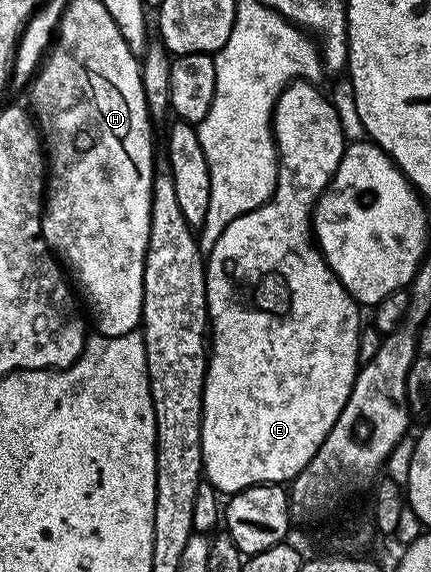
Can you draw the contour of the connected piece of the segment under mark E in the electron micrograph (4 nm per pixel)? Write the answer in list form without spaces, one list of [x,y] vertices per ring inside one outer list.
[[[295,81],[290,86],[285,87],[282,95],[278,98],[278,104],[274,107],[274,143],[278,146],[278,183],[274,187],[274,192],[270,195],[270,200],[264,205],[260,205],[255,211],[244,213],[240,217],[236,217],[236,221],[232,221],[228,225],[228,229],[224,229],[224,233],[220,233],[220,237],[216,241],[216,245],[208,253],[208,258],[205,260],[206,265],[206,313],[208,316],[208,362],[206,364],[206,384],[202,390],[202,470],[204,472],[205,482],[211,483],[218,491],[223,491],[223,496],[229,497],[235,495],[238,491],[243,491],[249,487],[255,487],[257,483],[280,483],[283,485],[289,484],[298,476],[298,474],[306,468],[312,461],[312,457],[320,449],[322,442],[328,437],[328,433],[332,429],[332,425],[336,425],[336,417],[340,417],[340,413],[344,409],[344,405],[348,401],[348,397],[352,393],[352,385],[355,377],[358,376],[358,335],[364,326],[364,320],[358,316],[360,304],[358,300],[348,293],[348,289],[336,277],[336,273],[326,263],[326,258],[322,256],[322,250],[317,245],[314,238],[314,229],[312,220],[314,217],[314,207],[318,204],[318,198],[325,191],[326,186],[332,181],[332,177],[336,173],[336,169],[342,160],[342,154],[346,152],[348,140],[342,133],[342,126],[336,117],[336,109],[333,102],[329,98],[326,99],[317,91],[315,84],[310,81]]]

